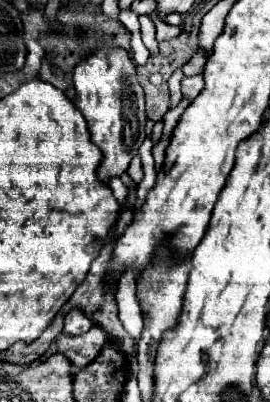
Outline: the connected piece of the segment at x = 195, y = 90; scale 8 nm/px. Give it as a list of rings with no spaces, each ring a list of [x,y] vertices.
[[[202,75],[182,77],[182,95],[184,95],[188,101],[194,101],[194,97],[202,91],[202,87],[204,87]]]

